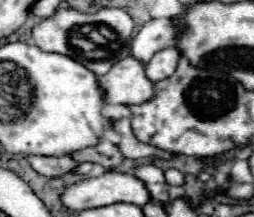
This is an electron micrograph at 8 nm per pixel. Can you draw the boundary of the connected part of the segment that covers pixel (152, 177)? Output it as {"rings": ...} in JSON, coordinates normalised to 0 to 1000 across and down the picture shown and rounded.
{"rings":[[[594,756],[547,765],[547,774],[539,774],[539,820],[563,829],[571,848],[650,848],[650,802],[642,802],[642,783],[618,774],[618,765],[594,765]]]}

